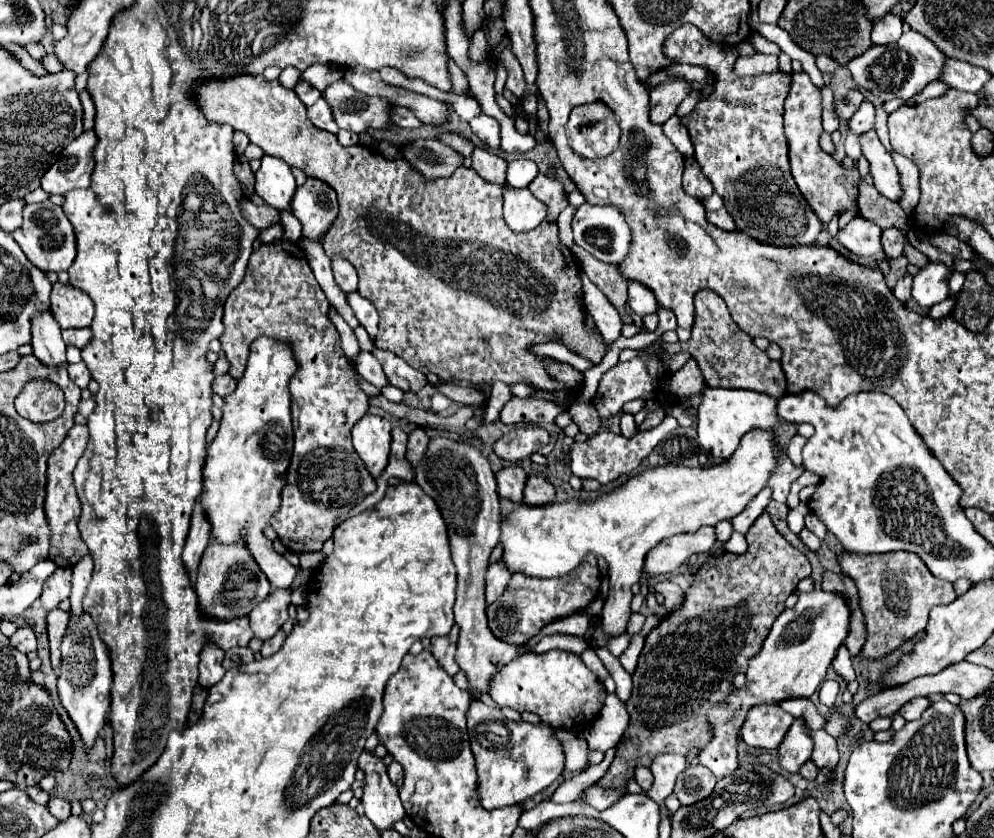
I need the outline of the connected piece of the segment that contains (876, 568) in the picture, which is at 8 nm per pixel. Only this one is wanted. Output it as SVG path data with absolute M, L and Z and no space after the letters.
M842 552L838 556L842 574L850 576L860 594L860 608L866 618L868 638L862 648L864 656L884 656L898 648L904 640L916 632L924 632L928 612L932 606L948 604L956 598L950 582L940 580L928 572L924 562L912 552L888 552L888 554L854 554Z

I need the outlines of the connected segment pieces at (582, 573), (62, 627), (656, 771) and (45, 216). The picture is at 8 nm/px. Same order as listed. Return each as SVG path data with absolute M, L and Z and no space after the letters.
M588 554L578 568L574 568L572 572L558 576L558 578L534 578L534 576L526 576L522 572L516 572L504 594L486 608L486 616L488 616L488 628L492 630L492 634L508 644L526 644L528 640L532 640L546 624L566 618L570 614L576 614L580 610L584 610L590 602L594 602L600 594L600 570L596 564L596 558L592 554Z
M52 610L48 612L48 636L50 636L50 652L52 652L52 668L56 670L60 664L60 642L66 634L66 628L70 624L70 612Z
M658 754L652 760L652 764L650 764L650 770L654 774L654 784L648 790L648 796L654 802L662 804L664 798L668 794L672 794L676 778L680 776L680 772L684 772L684 768L686 768L686 756L680 756L680 754Z
M50 200L42 202L42 204L28 204L24 208L24 222L18 230L12 232L14 240L18 242L18 246L22 248L22 252L26 254L26 258L40 270L68 270L70 264L74 262L76 256L76 234L74 228L70 224L70 220L66 218L66 214L62 212L60 206L52 204Z

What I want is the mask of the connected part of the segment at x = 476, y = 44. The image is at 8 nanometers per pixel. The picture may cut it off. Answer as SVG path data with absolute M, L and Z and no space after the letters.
M476 30L474 38L472 38L472 44L470 44L470 56L472 56L472 60L482 62L486 58L486 48L488 48L488 44L486 44L484 30Z

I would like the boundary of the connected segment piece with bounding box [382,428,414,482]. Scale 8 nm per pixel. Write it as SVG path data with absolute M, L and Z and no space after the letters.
M400 428L392 430L392 450L390 450L390 460L388 466L382 474L384 480L388 478L400 478L400 480L412 480L414 472L410 462L406 460L406 442L408 442L408 434Z

